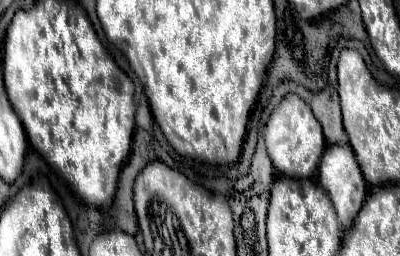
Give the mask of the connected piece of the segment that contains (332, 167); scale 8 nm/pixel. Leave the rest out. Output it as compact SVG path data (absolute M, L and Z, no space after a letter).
M332 144L324 150L322 162L318 168L318 182L322 184L322 188L326 188L326 192L330 192L330 198L334 200L334 208L338 212L338 220L340 220L342 228L346 230L346 226L350 226L354 216L360 212L366 192L368 192L368 184L366 184L362 170L356 162L356 156L348 144Z

